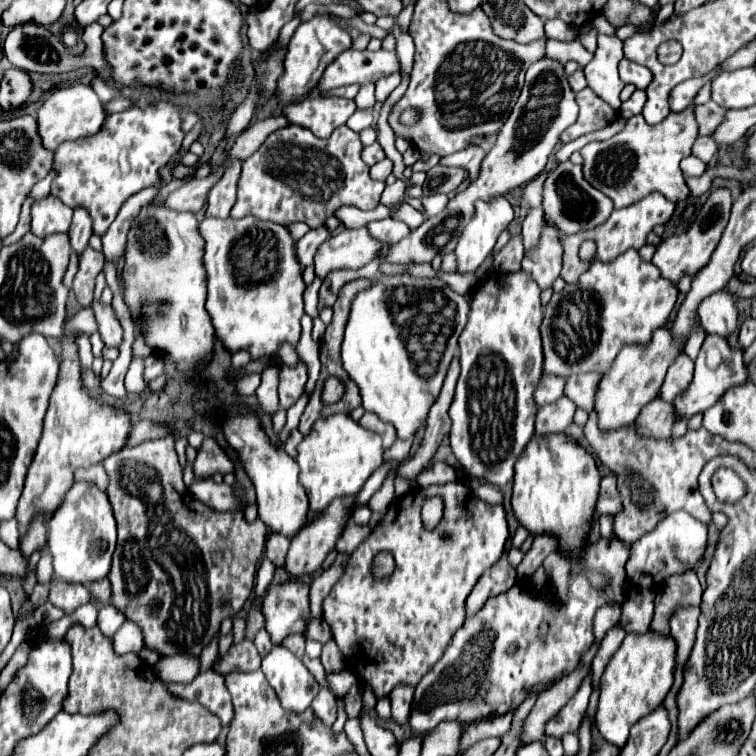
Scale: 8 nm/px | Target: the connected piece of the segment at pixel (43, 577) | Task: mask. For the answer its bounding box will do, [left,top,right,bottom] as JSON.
[36,553,54,584]

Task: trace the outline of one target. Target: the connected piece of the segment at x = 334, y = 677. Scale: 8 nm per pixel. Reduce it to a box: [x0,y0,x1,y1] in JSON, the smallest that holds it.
[328,669,356,697]

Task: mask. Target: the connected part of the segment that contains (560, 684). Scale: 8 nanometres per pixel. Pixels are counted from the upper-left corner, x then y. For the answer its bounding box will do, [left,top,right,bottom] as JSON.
[522,667,590,745]

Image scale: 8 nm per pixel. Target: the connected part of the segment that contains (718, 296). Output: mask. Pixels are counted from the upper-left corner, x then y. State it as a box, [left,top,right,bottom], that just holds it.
[698,289,738,337]

